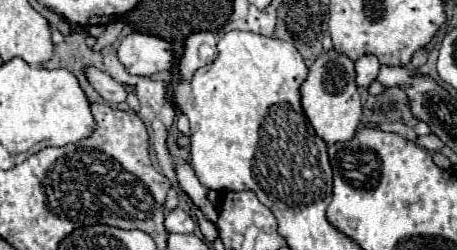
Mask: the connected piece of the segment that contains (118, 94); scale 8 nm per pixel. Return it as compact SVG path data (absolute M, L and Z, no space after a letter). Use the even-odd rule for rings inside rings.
M96 66L84 68L84 74L92 88L106 100L106 102L124 102L126 100L126 90L122 84L118 84L108 72L98 70Z

